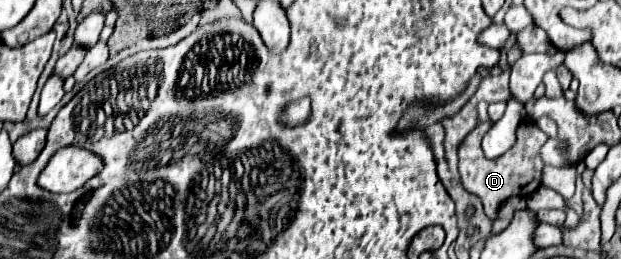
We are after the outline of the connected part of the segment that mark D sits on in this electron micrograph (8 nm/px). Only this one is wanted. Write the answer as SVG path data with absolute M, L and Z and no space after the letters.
M523 119L523 123L519 123L519 131L517 131L517 141L515 145L501 155L499 159L485 159L483 149L481 149L481 139L485 135L485 131L491 129L491 121L487 123L479 123L461 143L459 147L459 171L461 171L461 181L463 187L477 195L483 203L483 211L485 215L495 221L497 213L501 209L501 205L509 199L509 197L517 197L517 195L527 195L531 189L533 181L541 181L541 173L543 173L543 159L541 159L541 147L545 145L545 141L549 139L535 123L527 123L529 119Z

